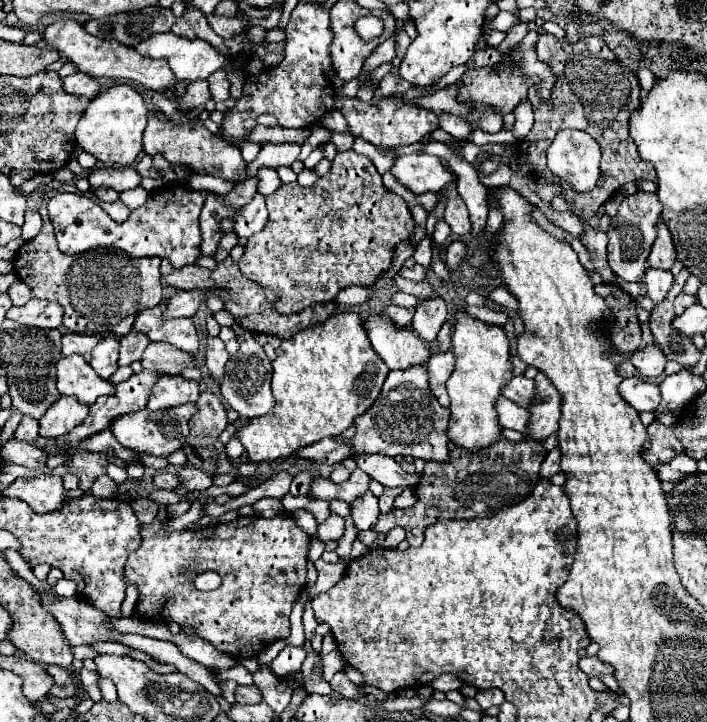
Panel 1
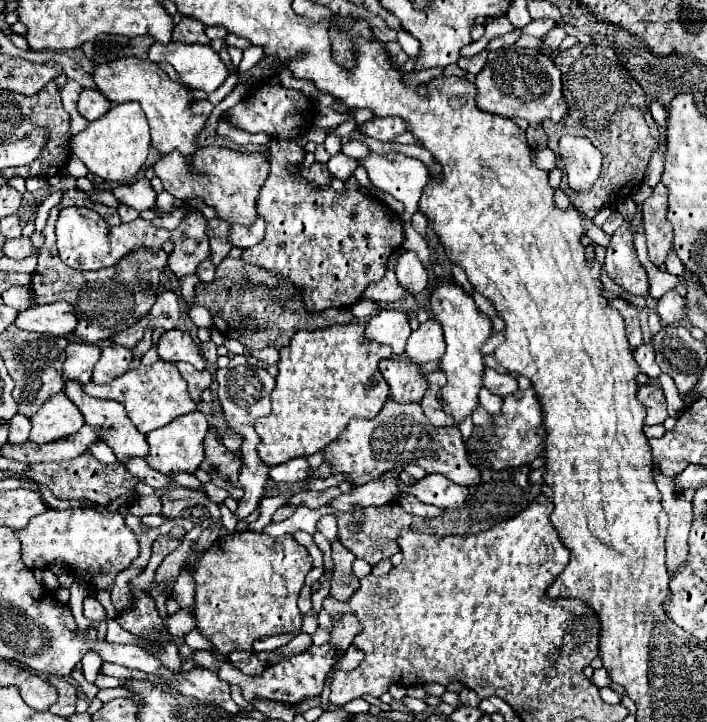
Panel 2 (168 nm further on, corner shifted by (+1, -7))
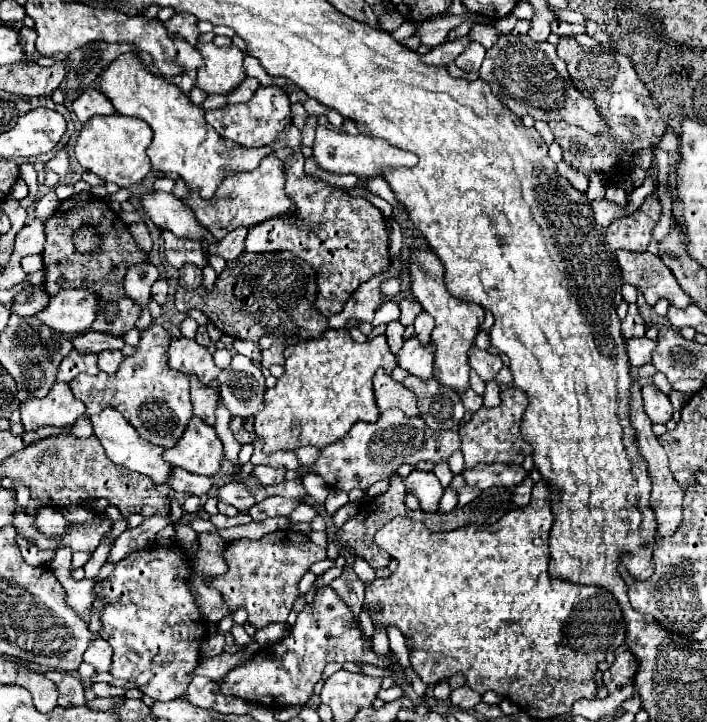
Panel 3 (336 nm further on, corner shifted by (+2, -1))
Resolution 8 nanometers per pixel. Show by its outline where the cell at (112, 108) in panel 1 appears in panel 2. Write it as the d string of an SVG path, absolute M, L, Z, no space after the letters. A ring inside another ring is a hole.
M138 102L116 104L102 118L90 122L86 130L78 132L70 140L70 148L72 154L76 154L94 176L100 176L110 182L128 182L136 176L148 156L150 126L146 114Z

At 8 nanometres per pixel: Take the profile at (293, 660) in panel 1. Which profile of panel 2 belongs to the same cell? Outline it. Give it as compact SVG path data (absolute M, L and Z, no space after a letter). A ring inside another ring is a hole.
M330 644L326 646L310 646L304 654L286 658L278 664L270 664L266 666L262 676L246 676L242 674L232 662L228 660L218 660L212 652L208 650L194 650L192 652L192 662L198 668L206 668L210 672L214 672L220 680L228 682L228 684L236 684L246 700L256 700L256 698L266 698L266 700L276 700L276 702L284 702L284 704L296 704L304 698L310 696L320 696L322 686L324 686L324 678L330 672L330 668L334 666L334 656L332 656L332 648Z

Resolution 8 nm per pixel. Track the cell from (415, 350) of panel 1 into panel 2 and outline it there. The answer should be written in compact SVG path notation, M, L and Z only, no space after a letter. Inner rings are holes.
M408 356L380 360L380 372L390 386L390 396L396 402L420 402L428 386L428 378Z

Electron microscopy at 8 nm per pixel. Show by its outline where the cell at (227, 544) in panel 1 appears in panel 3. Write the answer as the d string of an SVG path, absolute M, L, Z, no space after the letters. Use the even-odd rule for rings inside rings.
M293 530L271 532L261 540L237 540L227 548L229 572L207 580L207 586L217 588L231 608L245 608L255 628L265 628L271 622L287 622L293 602L299 598L299 580L313 562L325 560L325 548L313 544L307 534Z

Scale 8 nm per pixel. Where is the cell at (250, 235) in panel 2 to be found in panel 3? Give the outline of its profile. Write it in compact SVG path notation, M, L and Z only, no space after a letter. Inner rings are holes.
M239 228L235 232L231 232L231 236L225 236L221 242L211 244L207 248L207 252L225 258L225 262L231 262L231 260L235 260L235 258L239 258L243 254L245 236L247 236L247 228Z

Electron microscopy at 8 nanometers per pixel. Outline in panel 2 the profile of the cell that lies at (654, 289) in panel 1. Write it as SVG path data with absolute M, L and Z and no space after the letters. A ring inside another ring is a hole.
M668 290L658 302L656 312L662 324L676 324L684 318L684 298L676 290Z

